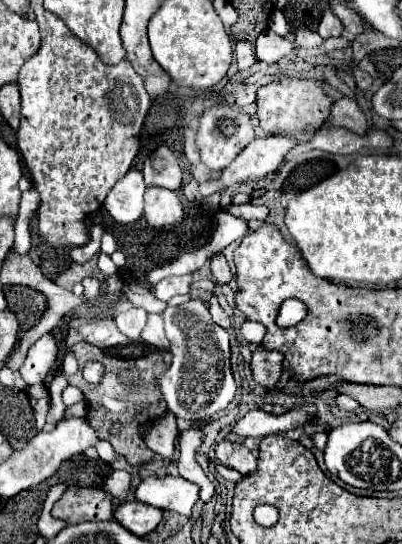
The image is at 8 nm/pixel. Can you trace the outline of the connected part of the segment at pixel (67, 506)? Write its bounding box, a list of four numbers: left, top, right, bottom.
[51,486,113,526]

